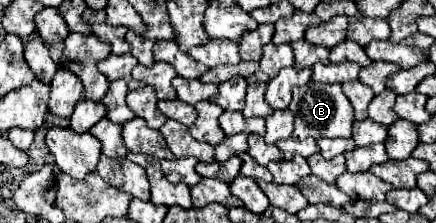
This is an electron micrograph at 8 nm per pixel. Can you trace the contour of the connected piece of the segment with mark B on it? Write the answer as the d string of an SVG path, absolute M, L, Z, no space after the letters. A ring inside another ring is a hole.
M310 81L308 85L296 87L292 103L288 107L294 115L294 133L292 139L302 141L306 137L322 139L322 137L352 137L354 113L348 97L342 91L342 85L324 85Z

